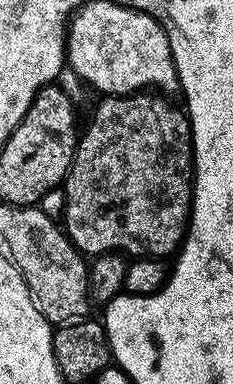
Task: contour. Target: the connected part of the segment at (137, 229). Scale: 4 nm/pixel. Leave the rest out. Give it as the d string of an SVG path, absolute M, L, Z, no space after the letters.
M140 93L138 95L112 95L102 100L103 104L95 111L91 124L86 124L82 132L79 147L75 150L75 160L71 172L67 174L65 192L67 191L67 204L63 207L62 226L71 239L71 243L84 257L98 257L100 255L114 255L122 252L124 256L134 257L136 260L153 259L166 260L166 255L174 256L182 248L191 226L191 209L195 197L193 180L195 178L195 149L191 138L191 120L186 110L174 107L170 98L159 93Z

